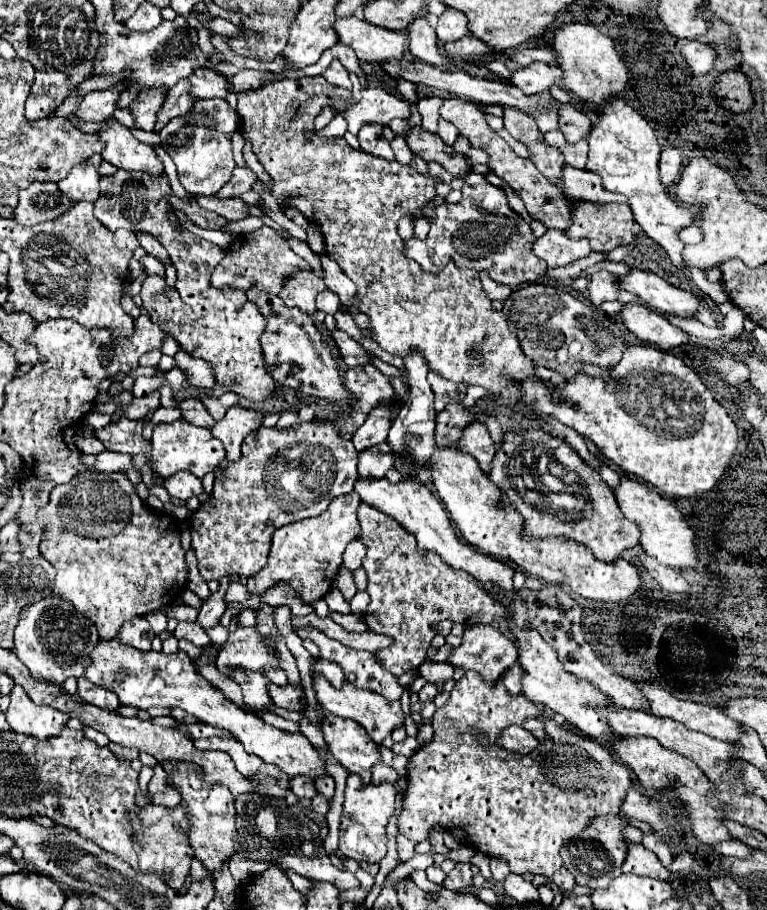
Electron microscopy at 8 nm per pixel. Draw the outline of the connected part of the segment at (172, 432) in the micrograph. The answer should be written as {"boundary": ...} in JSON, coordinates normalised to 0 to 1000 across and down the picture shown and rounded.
{"boundary":[[[228,462],[223,466],[205,466],[199,473],[197,481],[199,490],[199,516],[207,519],[213,525],[220,525],[231,521],[233,516],[244,516],[254,521],[257,525],[265,525],[270,519],[275,519],[291,503],[293,503],[293,492],[283,481],[278,481],[272,470],[259,470],[246,466],[244,462]]]}

